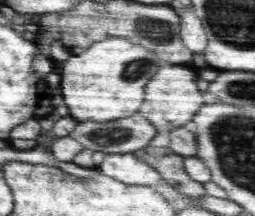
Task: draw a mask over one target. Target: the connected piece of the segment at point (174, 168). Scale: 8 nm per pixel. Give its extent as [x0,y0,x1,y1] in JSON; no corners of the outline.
[133,144,207,197]

